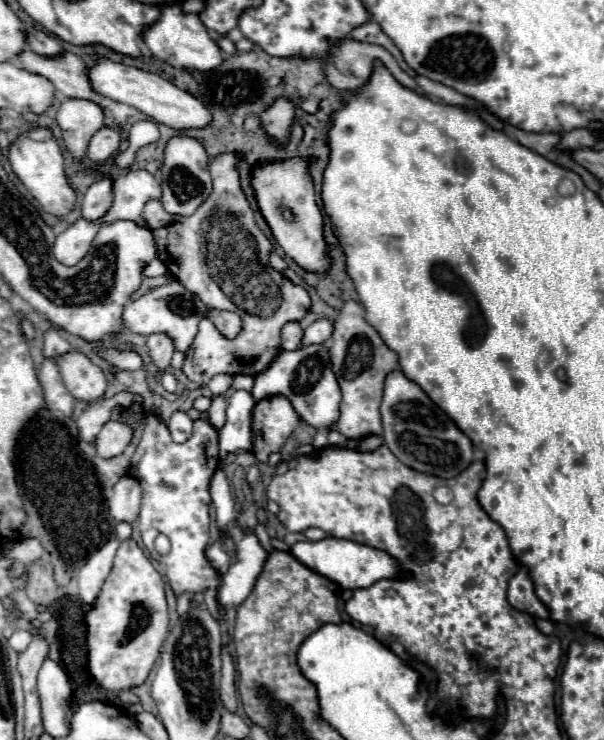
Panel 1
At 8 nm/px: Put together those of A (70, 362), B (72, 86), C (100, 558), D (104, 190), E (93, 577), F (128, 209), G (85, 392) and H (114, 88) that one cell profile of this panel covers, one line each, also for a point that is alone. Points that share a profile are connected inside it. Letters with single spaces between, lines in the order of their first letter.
A G
B
C E
D
F
H

